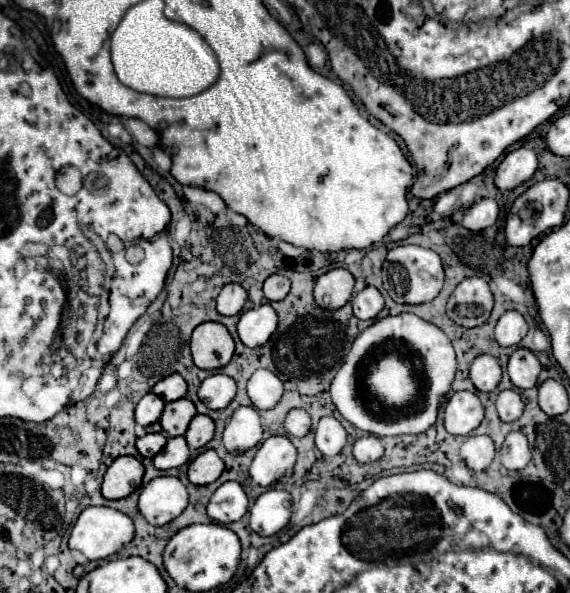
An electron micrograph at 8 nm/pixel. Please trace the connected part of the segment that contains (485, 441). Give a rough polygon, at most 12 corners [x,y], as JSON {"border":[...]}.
{"border":[[470,436],[460,456],[472,472],[486,470],[494,454],[490,436]]}

